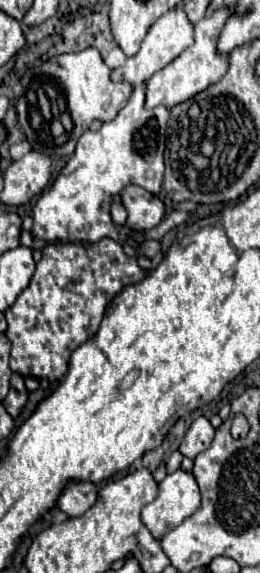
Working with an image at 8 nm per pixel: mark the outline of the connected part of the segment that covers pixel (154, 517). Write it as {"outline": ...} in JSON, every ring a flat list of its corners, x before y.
{"outline":[[183,468,167,474,159,482,159,496,147,504,141,512,143,524,155,538,177,528,187,516,191,516,201,504,199,486,191,472]]}

